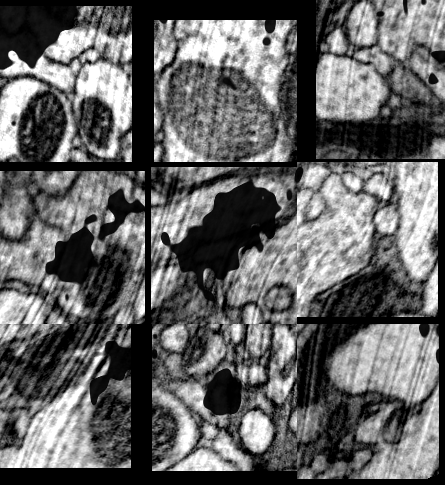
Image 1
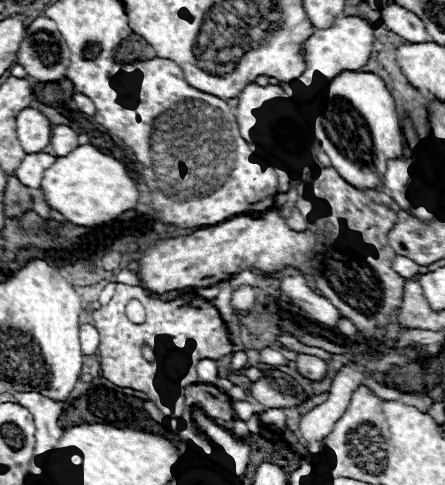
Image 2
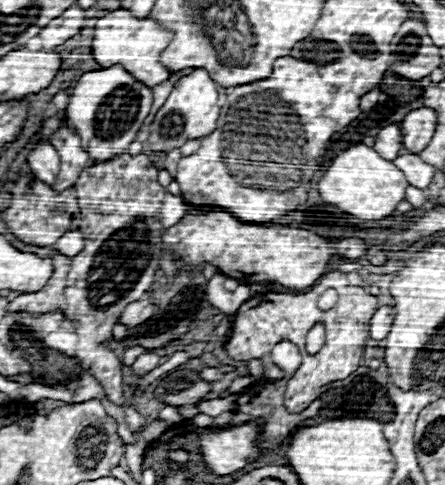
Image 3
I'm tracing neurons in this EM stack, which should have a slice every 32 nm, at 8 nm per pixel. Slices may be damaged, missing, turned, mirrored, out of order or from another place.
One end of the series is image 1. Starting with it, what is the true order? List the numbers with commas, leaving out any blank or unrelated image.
1, 2, 3

